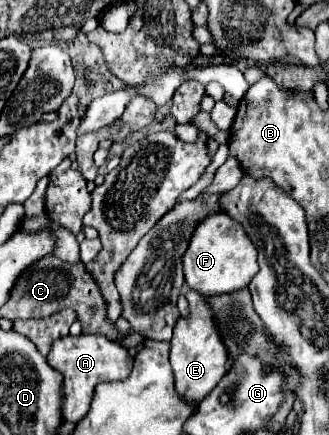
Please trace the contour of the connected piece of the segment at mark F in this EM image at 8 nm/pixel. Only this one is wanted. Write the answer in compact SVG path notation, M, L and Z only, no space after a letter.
M211 214L197 224L183 254L183 274L191 290L207 298L215 294L229 294L231 290L245 288L257 272L257 250L239 222L223 214Z

